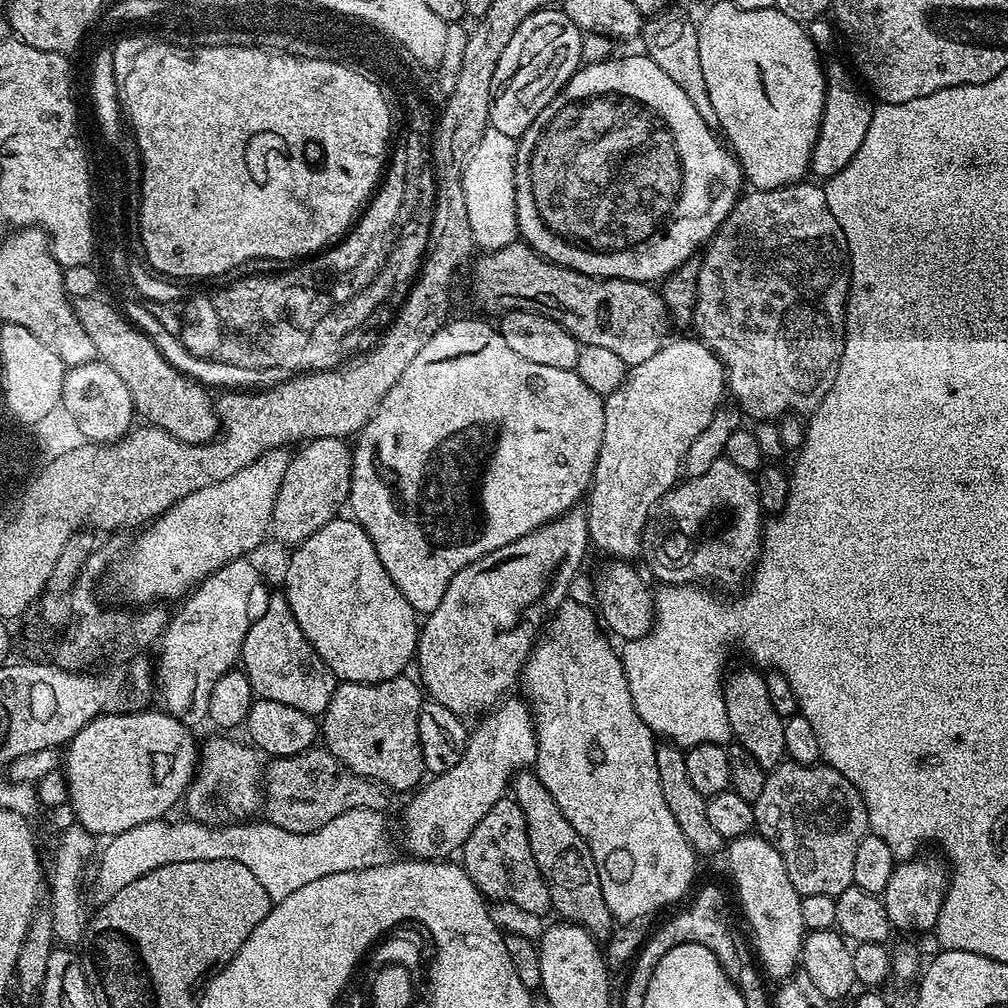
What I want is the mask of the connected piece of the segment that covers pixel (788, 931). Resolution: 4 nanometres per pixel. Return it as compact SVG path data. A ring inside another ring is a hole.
M759 834L739 836L731 841L726 848L727 856L740 908L752 927L752 940L756 943L756 952L761 960L759 963L762 968L764 963L763 971L768 971L776 982L783 982L797 971L806 935L800 892L794 890L790 874L786 874L786 862L782 862L782 854L778 854L775 846Z

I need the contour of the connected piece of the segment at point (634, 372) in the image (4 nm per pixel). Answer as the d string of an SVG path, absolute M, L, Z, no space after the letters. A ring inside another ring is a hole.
M691 338L692 340L672 340L669 339L664 347L658 350L658 354L654 354L654 358L646 358L646 362L631 365L627 369L627 376L620 388L614 390L606 396L604 402L604 433L602 434L602 446L600 453L596 459L596 469L592 472L590 487L586 493L586 511L588 513L588 534L593 545L597 544L600 548L605 548L612 558L632 558L632 556L641 551L642 533L645 524L648 523L648 517L653 508L661 497L665 496L671 488L675 488L680 476L680 463L684 460L684 455L692 448L692 443L696 444L698 436L706 426L710 425L712 419L717 414L717 409L726 396L726 377L722 362L714 355L704 341L699 338Z

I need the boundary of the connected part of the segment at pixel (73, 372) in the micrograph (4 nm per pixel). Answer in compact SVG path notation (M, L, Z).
M99 358L88 360L84 364L71 365L65 371L60 402L70 410L86 437L100 444L115 444L124 439L134 424L130 390L118 374Z

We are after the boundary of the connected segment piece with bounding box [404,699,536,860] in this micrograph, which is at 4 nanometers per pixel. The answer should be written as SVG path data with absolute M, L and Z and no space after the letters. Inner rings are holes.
M523 699L507 700L495 709L497 712L493 716L485 718L481 728L471 729L468 745L458 766L448 772L433 775L432 781L429 779L415 793L417 796L405 806L404 848L409 857L444 860L451 857L448 856L451 852L459 853L474 826L482 822L486 810L490 810L494 802L505 799L514 769L517 766L535 765L534 713Z

